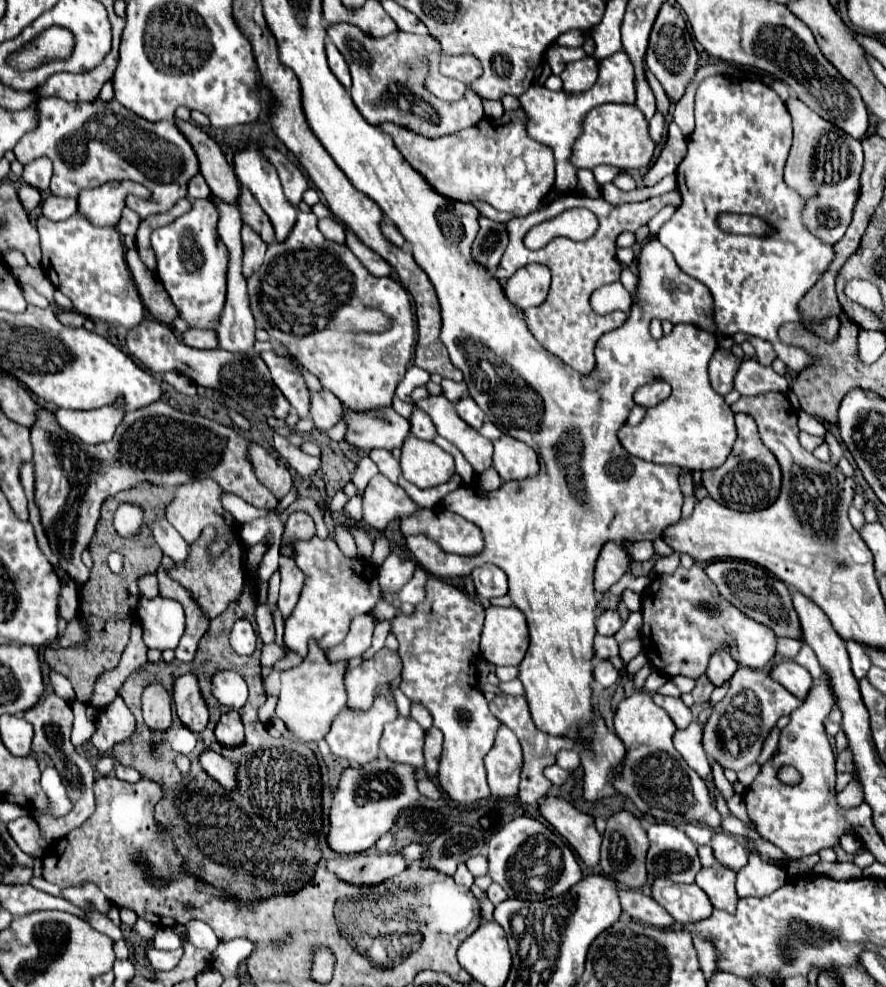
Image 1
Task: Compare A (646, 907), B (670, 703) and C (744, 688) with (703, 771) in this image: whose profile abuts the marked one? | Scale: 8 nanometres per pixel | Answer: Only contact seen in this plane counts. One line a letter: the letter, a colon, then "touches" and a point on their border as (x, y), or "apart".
A: apart
B: touches (685, 726)
C: touches (703, 746)

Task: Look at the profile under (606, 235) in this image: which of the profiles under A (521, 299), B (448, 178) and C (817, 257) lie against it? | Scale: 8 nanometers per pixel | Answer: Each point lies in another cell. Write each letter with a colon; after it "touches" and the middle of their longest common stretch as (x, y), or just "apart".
A: touches (550, 281)
B: touches (524, 216)
C: touches (680, 197)

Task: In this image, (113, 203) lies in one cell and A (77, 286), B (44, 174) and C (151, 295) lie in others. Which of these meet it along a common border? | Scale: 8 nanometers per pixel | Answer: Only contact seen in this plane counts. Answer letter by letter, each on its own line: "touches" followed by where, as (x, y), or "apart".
A: touches (92, 223)
B: apart
C: apart

